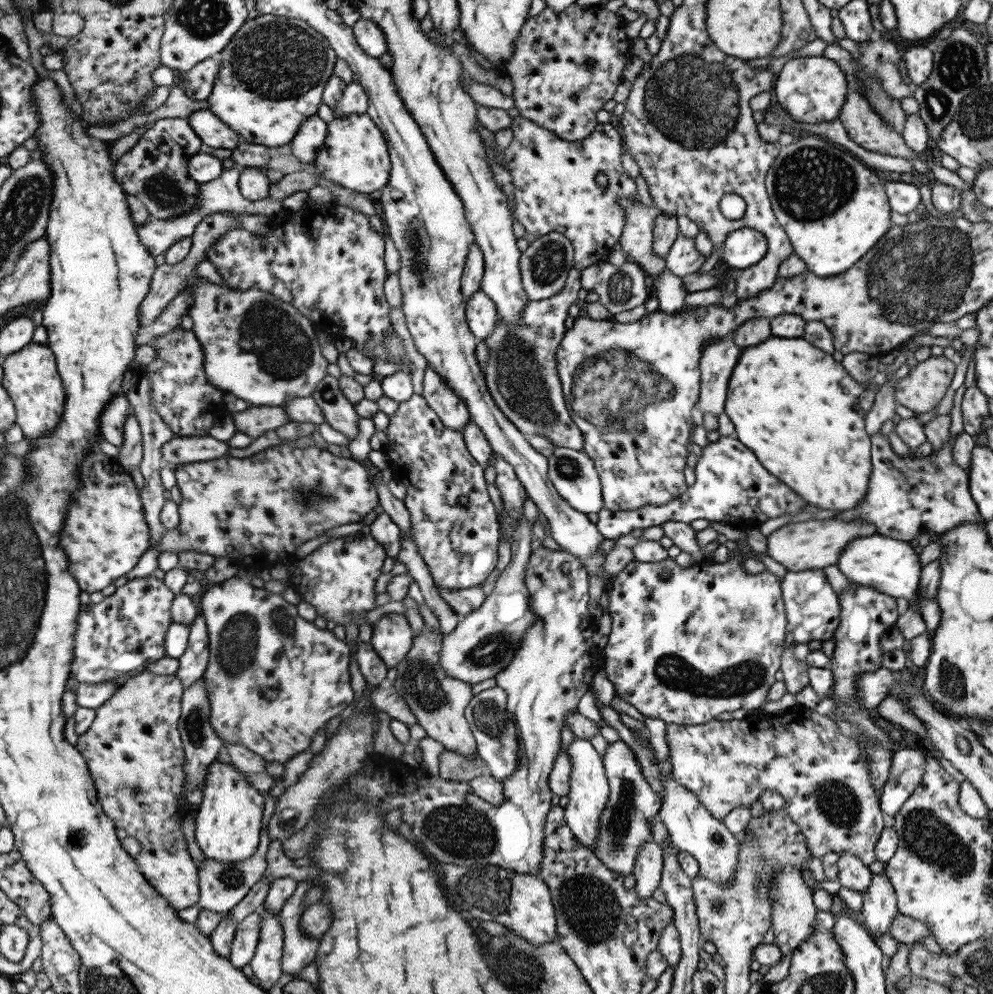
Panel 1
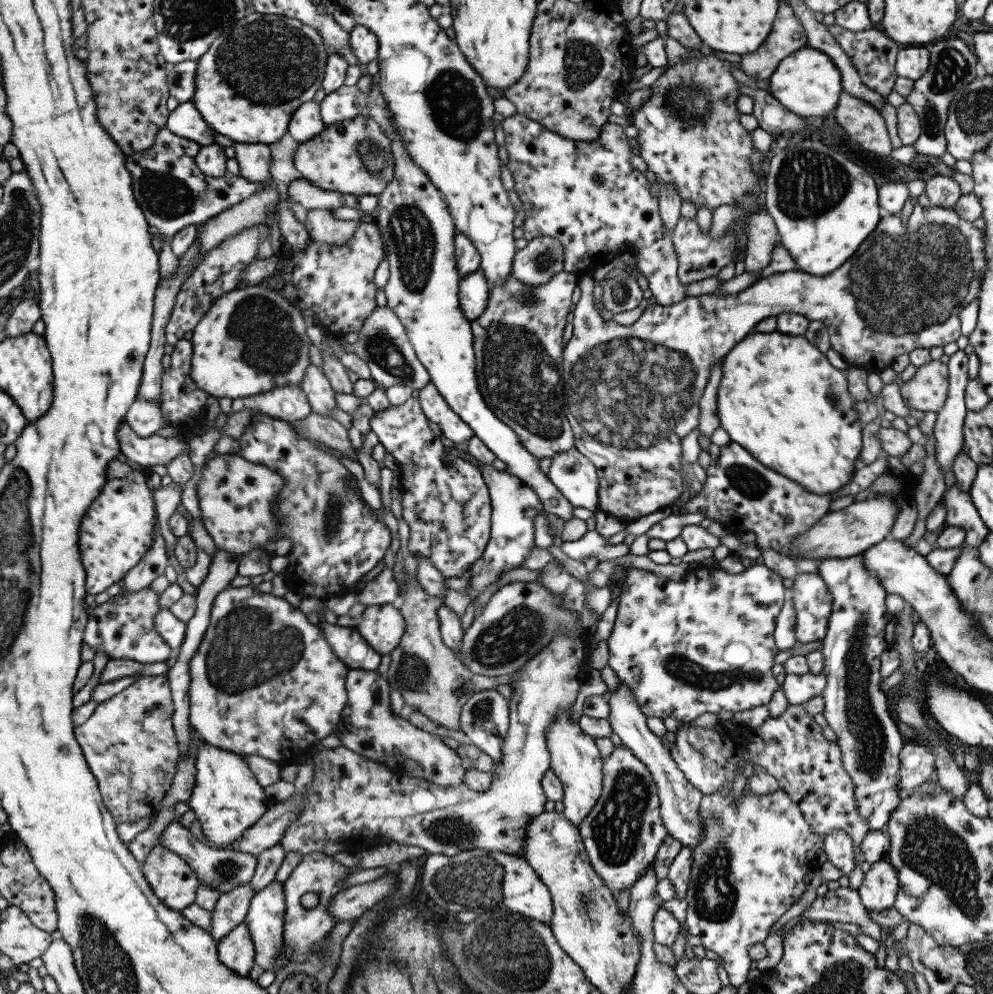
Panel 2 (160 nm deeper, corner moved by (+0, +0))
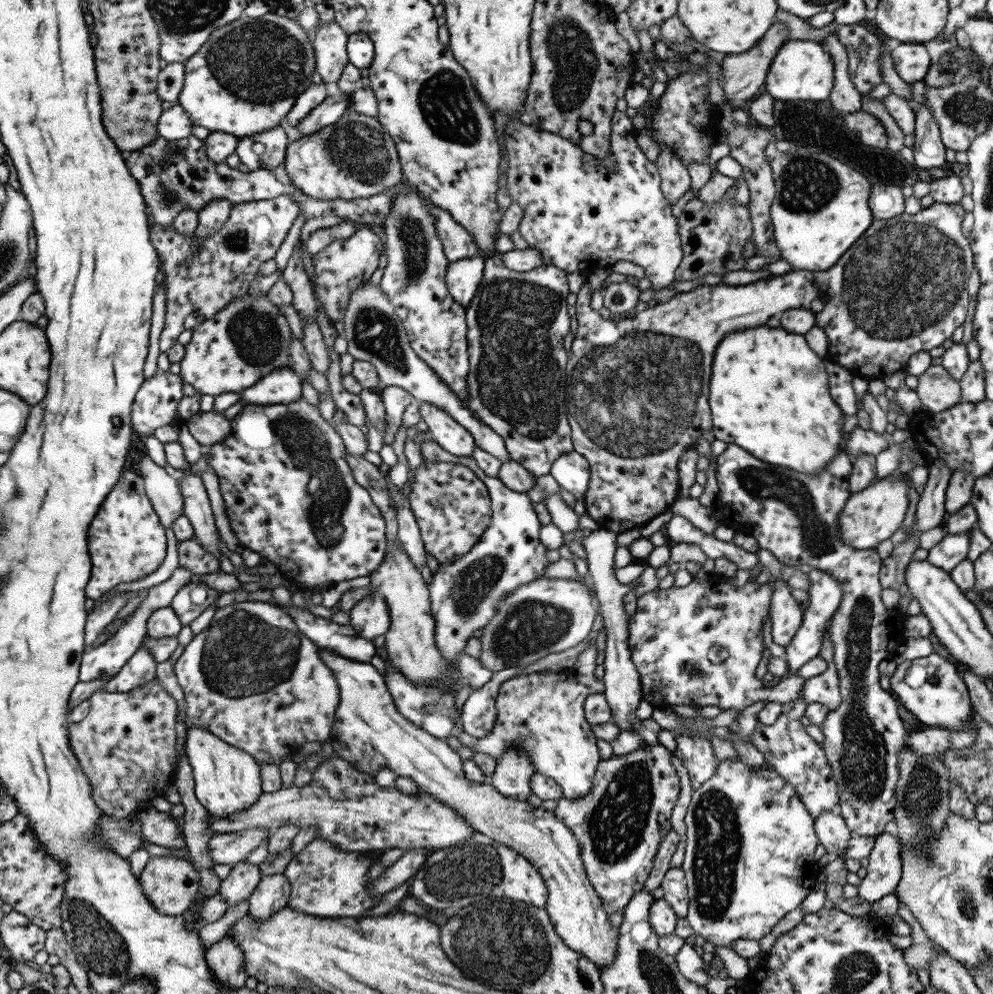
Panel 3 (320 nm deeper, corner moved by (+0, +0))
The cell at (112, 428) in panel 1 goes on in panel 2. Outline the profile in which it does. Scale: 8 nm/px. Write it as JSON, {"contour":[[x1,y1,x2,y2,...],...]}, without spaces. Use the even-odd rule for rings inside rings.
{"contour":[[124,422,120,425,117,438,120,449,124,452,123,456,143,467,149,468,154,464,165,466,177,454,185,453,188,456,189,453,186,438,165,439,157,434,151,437,140,437]]}

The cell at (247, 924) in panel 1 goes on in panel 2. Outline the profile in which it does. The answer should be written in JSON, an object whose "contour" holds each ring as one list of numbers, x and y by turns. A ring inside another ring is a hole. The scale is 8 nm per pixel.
{"contour":[[244,922,217,942,219,962,239,977,248,977,254,965,254,946]]}

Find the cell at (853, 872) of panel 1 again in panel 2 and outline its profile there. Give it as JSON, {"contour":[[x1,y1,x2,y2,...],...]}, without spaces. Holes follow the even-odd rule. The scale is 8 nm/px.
{"contour":[[833,829,822,838,822,848,826,860,829,861,842,874,849,874,855,863,853,863,852,840,846,832,841,829]]}

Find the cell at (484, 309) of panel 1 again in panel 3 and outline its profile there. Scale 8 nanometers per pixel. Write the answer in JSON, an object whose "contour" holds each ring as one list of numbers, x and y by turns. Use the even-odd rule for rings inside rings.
{"contour":[[482,256,463,257,450,262,445,270,445,286,455,302,463,308,476,293,479,281,483,278]]}

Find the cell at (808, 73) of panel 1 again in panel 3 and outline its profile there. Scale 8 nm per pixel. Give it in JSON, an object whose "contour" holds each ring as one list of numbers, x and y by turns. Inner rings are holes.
{"contour":[[790,39,783,42,773,56,762,90,777,100,822,101,828,98,833,80,833,62,830,54,819,43]]}

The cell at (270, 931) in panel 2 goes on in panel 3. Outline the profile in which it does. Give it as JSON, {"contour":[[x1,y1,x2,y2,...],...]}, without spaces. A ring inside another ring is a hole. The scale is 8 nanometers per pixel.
{"contour":[[282,873,261,876,248,896,248,912,256,921,262,921,277,909,288,904,290,884]]}

